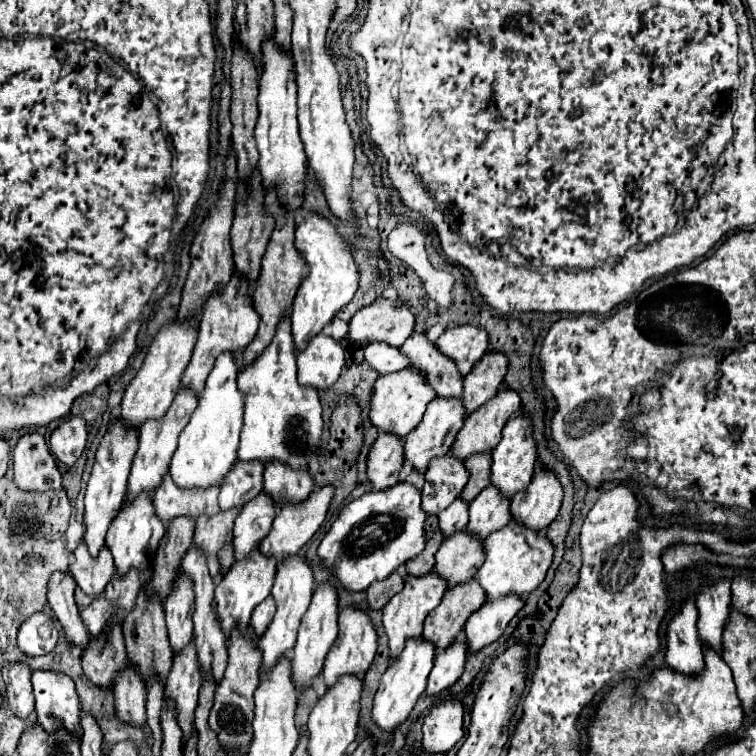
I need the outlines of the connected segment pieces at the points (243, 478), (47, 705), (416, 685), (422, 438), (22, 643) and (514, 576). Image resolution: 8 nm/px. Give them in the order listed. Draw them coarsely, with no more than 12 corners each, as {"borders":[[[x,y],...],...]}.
{"borders":[[[237,460],[221,482],[221,510],[241,508],[263,488],[259,460]],[[55,670],[31,682],[39,724],[75,732],[81,714],[75,682]],[[409,638],[381,676],[373,720],[393,732],[427,688],[435,646]],[[435,396],[405,436],[405,458],[425,472],[463,428],[461,398]],[[35,612],[21,624],[17,646],[27,656],[55,648],[53,618]],[[511,520],[485,538],[477,580],[495,600],[531,594],[551,540]]]}

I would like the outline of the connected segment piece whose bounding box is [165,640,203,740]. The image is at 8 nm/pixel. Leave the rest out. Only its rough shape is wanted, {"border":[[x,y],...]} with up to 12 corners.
{"border":[[193,640],[177,654],[165,696],[175,700],[185,740],[203,684]]}

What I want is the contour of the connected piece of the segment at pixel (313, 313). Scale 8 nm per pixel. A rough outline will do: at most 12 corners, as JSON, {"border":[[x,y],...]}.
{"border":[[309,212],[295,244],[309,264],[291,306],[301,350],[349,304],[353,248]]}

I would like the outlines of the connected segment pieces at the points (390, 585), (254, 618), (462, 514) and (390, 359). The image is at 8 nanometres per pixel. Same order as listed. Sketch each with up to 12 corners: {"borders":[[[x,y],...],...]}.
{"borders":[[[403,574],[373,582],[369,606],[379,610],[403,588]],[[273,596],[263,600],[251,614],[251,628],[263,634],[277,606]],[[457,498],[439,512],[445,536],[467,526],[469,502]],[[385,342],[365,348],[365,362],[379,374],[409,366],[401,348]]]}

